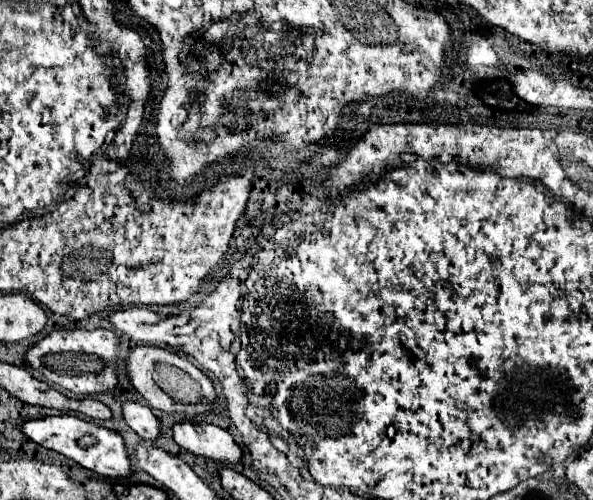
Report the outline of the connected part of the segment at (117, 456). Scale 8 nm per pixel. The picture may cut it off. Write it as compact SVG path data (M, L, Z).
M66 414L66 416L50 416L50 418L42 418L42 420L30 420L22 426L22 432L36 444L56 450L56 452L64 454L66 458L76 460L80 466L84 466L100 476L128 478L132 474L132 464L130 464L122 436L104 426L96 426L92 422L80 420L78 416Z

